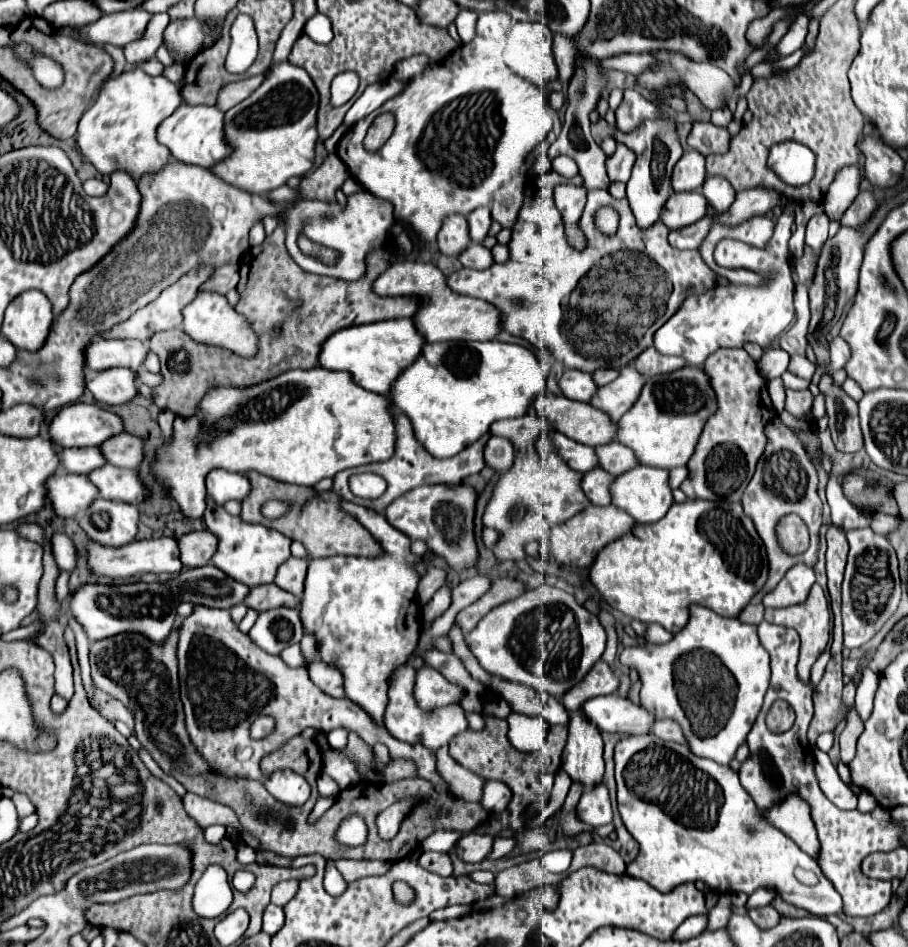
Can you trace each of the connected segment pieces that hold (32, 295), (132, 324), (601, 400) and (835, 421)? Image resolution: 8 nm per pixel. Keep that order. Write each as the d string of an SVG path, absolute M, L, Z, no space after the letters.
M30 289L18 295L6 309L2 335L18 349L36 351L46 341L52 319L52 303L42 291Z
M200 267L200 269L194 269L194 271L186 273L178 283L174 283L172 287L162 291L162 295L156 301L148 303L144 309L138 309L130 317L130 321L120 323L116 329L108 331L104 337L108 337L108 339L142 339L142 341L148 341L158 331L168 331L168 329L174 329L174 327L182 327L182 309L186 307L186 303L194 301L194 295L198 293L200 283L204 283L210 277L210 271L214 271L214 269L210 269L210 267L202 269Z
M622 367L620 377L606 387L600 387L598 395L590 403L594 403L594 407L606 411L608 415L612 415L614 421L618 421L630 409L630 405L636 403L644 383L646 377L634 367Z
M822 375L818 383L820 393L826 399L826 415L828 429L832 433L832 441L838 451L854 453L864 447L860 419L858 419L858 403L842 389L842 385L834 383L832 375Z

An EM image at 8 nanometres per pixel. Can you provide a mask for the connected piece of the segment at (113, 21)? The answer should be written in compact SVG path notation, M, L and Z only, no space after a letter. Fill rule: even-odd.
M122 11L112 15L102 15L98 23L80 29L82 39L94 45L110 43L118 47L126 47L144 37L148 21L152 15L148 11Z

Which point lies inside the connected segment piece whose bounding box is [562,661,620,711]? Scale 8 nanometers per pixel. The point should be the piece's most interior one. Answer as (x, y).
(601, 680)

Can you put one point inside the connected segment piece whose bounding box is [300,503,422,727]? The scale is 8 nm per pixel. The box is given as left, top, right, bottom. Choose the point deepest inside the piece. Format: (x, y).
(364, 614)

